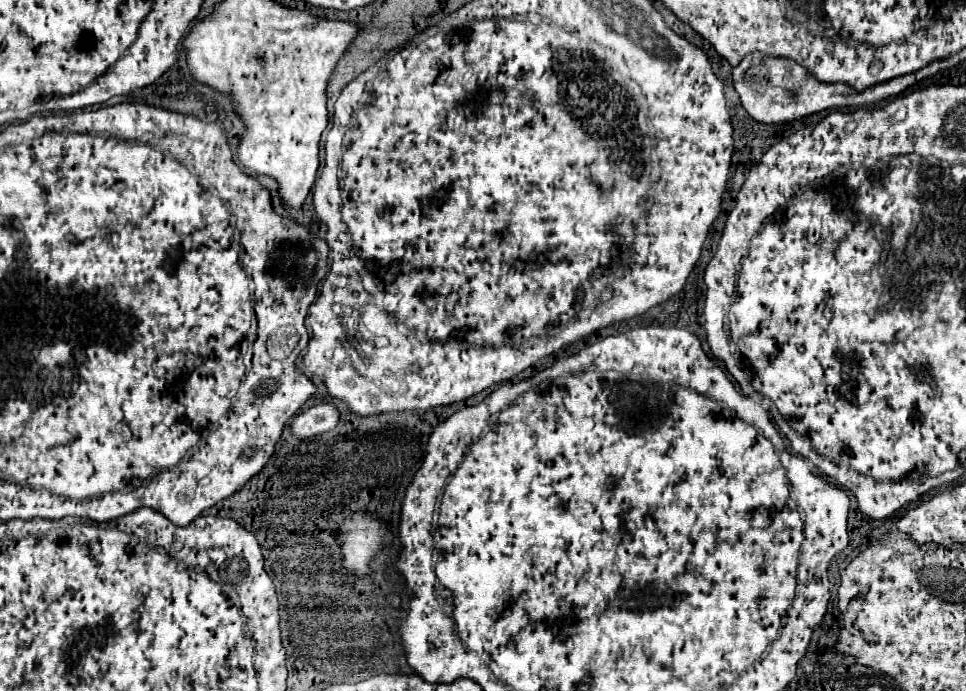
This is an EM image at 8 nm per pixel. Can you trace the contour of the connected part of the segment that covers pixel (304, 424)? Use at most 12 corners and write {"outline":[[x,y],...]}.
{"outline":[[317,404],[289,422],[293,438],[303,440],[333,430],[339,412]]}

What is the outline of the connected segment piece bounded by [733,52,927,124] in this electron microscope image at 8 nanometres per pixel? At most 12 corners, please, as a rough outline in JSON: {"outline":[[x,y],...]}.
{"outline":[[761,52],[733,68],[747,114],[783,124],[847,106],[873,106],[925,78],[865,92],[821,84],[799,64]]}

